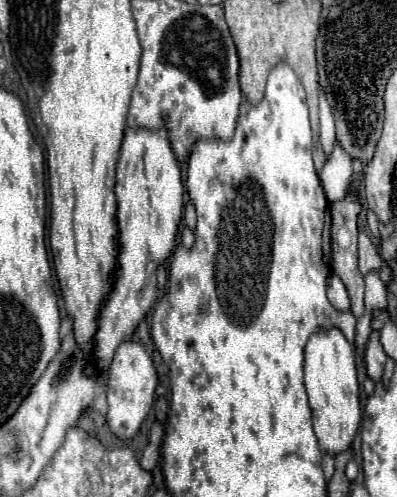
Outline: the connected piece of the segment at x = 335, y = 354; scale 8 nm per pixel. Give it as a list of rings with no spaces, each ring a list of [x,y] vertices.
[[[318,329],[310,335],[304,347],[304,387],[308,393],[320,449],[330,455],[346,451],[352,445],[360,423],[360,393],[354,349],[340,329]]]

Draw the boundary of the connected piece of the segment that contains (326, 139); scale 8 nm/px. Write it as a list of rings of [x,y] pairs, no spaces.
[[[320,93],[320,143],[324,153],[330,157],[332,149],[334,149],[334,117],[332,117],[332,109],[324,97],[324,93]]]

